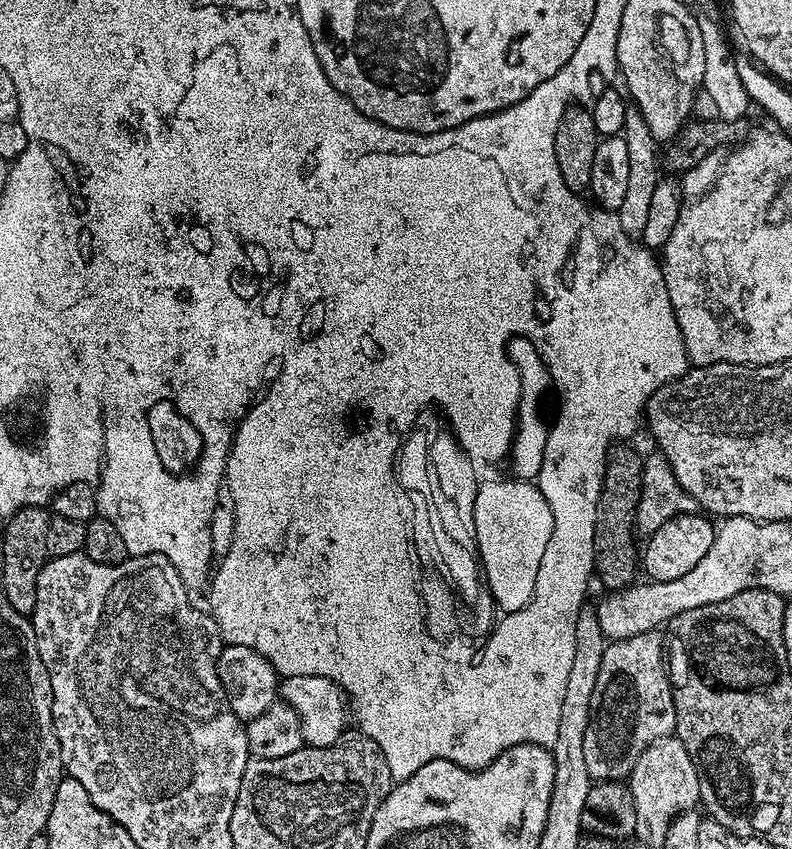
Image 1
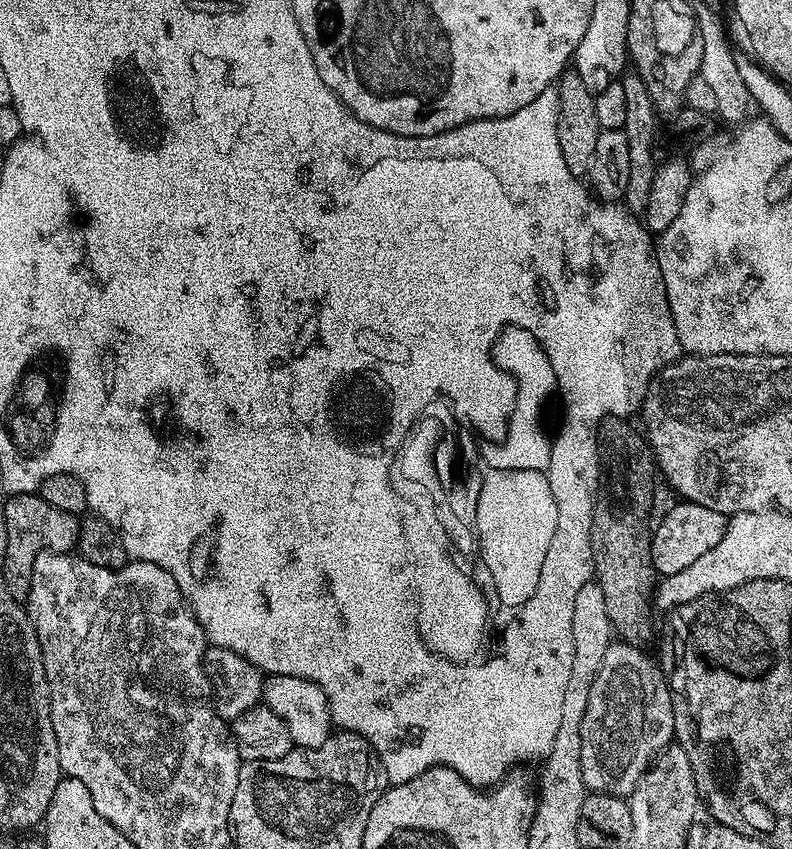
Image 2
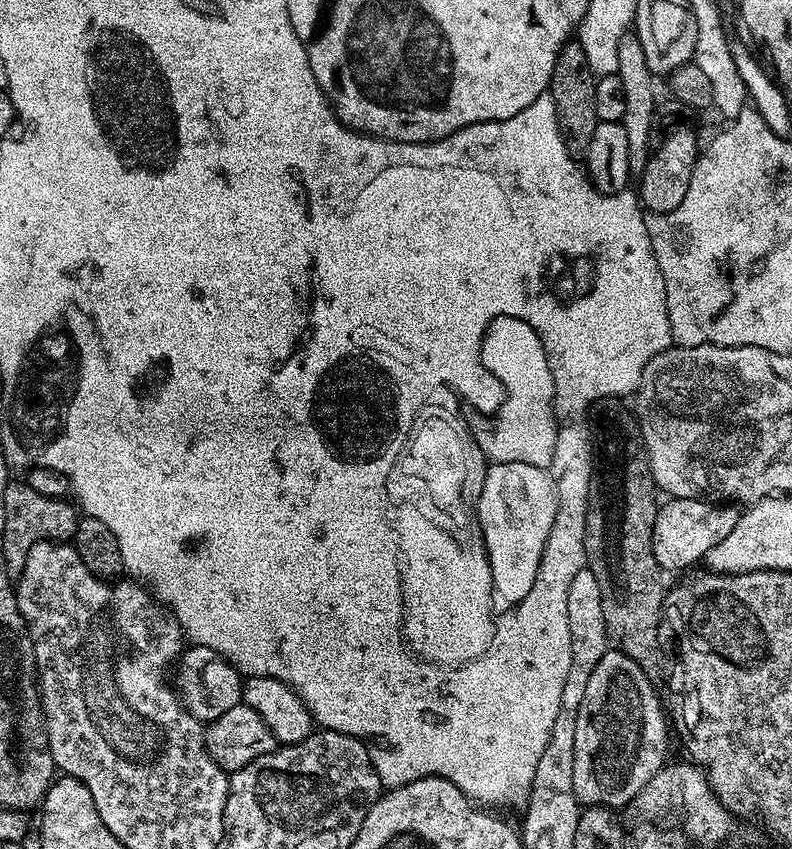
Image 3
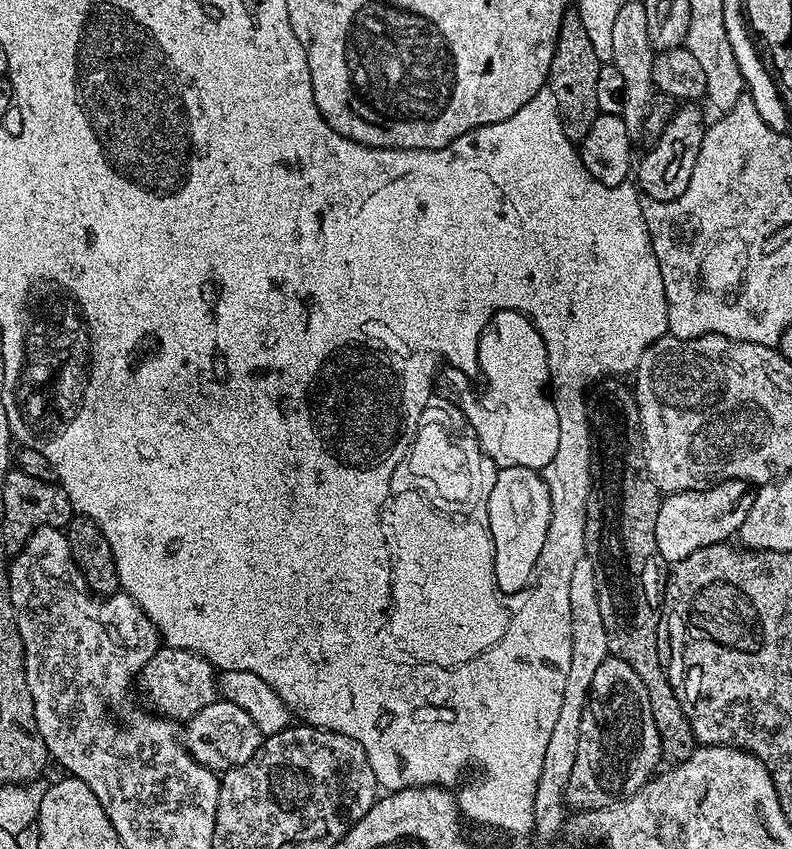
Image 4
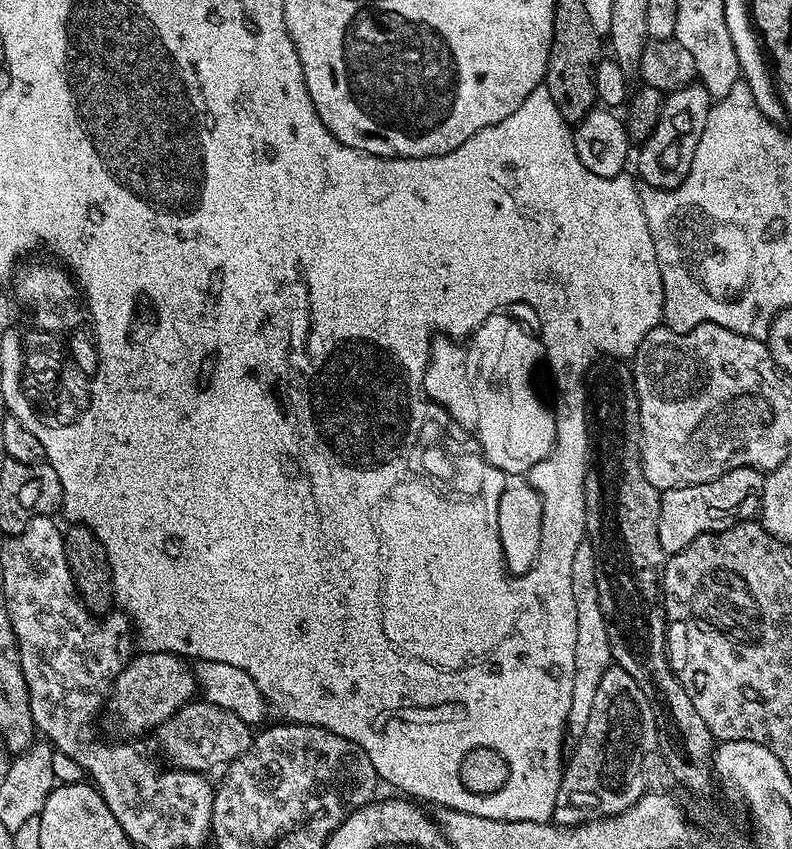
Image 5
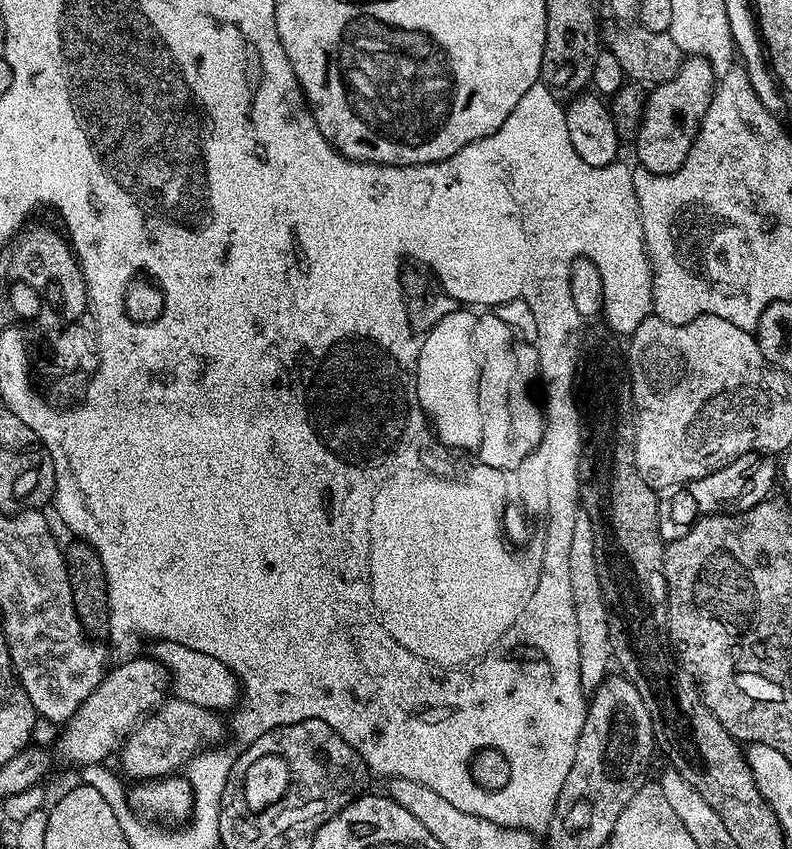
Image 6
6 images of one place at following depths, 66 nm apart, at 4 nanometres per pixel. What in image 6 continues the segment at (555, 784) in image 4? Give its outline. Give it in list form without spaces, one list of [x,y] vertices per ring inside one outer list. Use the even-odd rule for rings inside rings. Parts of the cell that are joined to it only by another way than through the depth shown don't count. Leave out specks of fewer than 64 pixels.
[[[577,511],[574,518],[574,535],[570,538],[570,591],[574,594],[574,619],[578,622],[578,674],[585,693],[591,694],[604,681],[613,667],[614,657],[610,646],[608,607],[598,582],[598,562],[594,558],[594,526],[588,513]]]

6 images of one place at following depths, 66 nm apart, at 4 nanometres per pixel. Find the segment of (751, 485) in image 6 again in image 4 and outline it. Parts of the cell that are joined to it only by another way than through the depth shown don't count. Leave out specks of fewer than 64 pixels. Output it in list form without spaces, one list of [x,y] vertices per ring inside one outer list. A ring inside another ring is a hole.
[[[724,480],[711,488],[665,495],[660,501],[658,522],[654,522],[654,538],[658,542],[661,561],[675,562],[682,558],[690,558],[694,550],[702,550],[707,544],[722,544],[726,538],[735,537],[742,522],[746,522],[751,505],[752,496],[747,480]]]

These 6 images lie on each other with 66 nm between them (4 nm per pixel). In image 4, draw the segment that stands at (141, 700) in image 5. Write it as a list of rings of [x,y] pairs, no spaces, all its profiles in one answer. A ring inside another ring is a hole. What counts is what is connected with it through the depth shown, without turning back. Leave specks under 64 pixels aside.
[[[162,646],[142,666],[138,677],[138,692],[148,699],[147,707],[155,715],[163,716],[173,722],[187,722],[198,714],[198,710],[206,710],[218,698],[218,672],[206,658],[194,654],[190,650]]]

